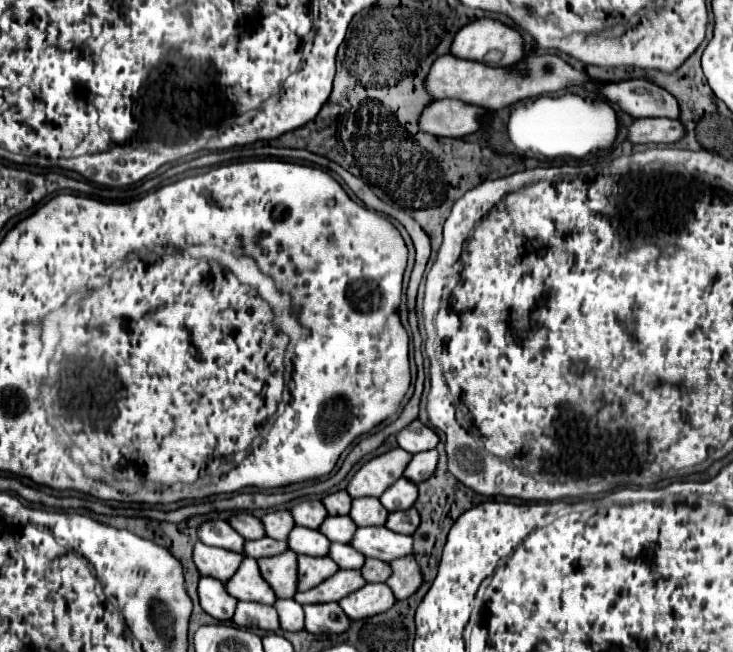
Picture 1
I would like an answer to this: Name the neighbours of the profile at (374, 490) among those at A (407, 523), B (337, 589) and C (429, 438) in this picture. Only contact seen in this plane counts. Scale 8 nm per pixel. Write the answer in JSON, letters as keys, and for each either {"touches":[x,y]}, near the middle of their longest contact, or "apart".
{"A":"apart","B":"apart","C":{"touches":[405,450]}}

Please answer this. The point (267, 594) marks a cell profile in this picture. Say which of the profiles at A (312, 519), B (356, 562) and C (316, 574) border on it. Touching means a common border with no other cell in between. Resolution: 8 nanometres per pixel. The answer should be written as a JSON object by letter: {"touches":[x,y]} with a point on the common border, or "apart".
{"A":"apart","B":"apart","C":"apart"}

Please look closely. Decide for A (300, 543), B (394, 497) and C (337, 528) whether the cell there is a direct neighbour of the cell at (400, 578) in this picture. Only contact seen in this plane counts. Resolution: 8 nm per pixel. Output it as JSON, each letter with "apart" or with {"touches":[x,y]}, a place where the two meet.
{"A":"apart","B":"apart","C":"apart"}

